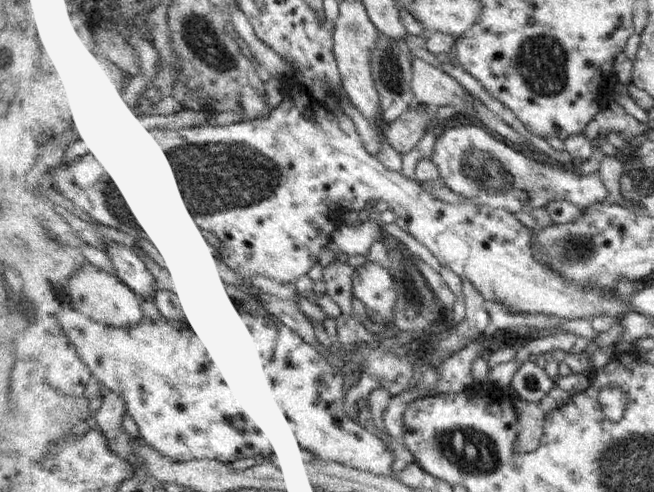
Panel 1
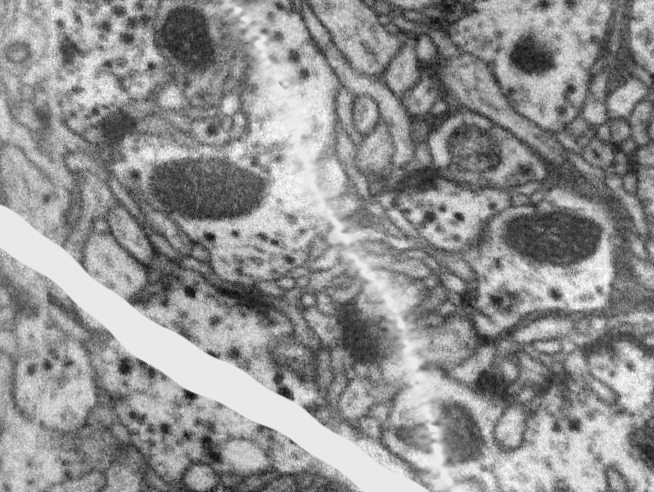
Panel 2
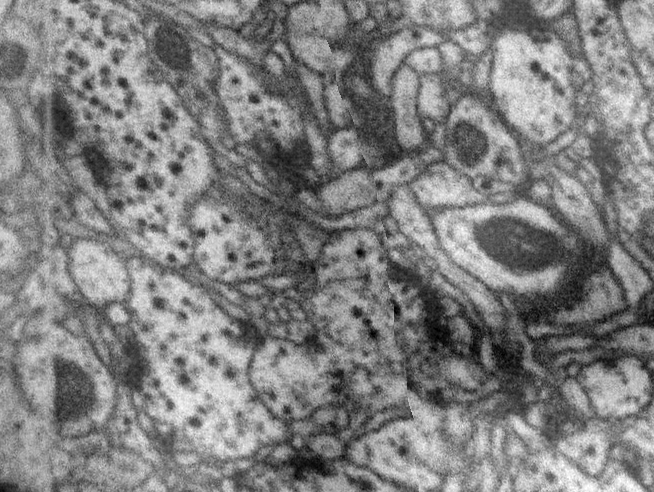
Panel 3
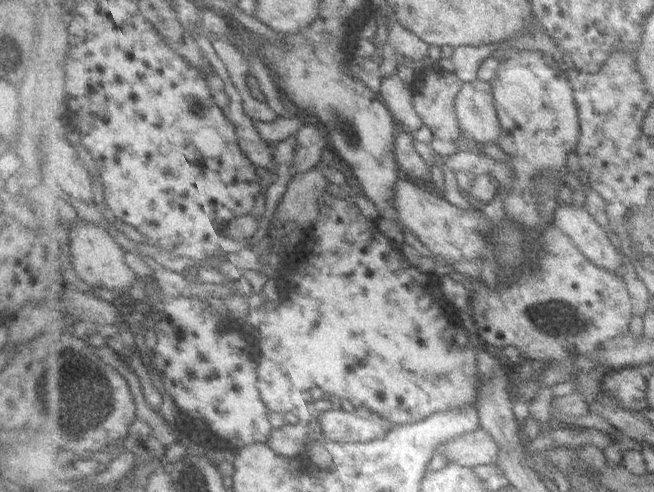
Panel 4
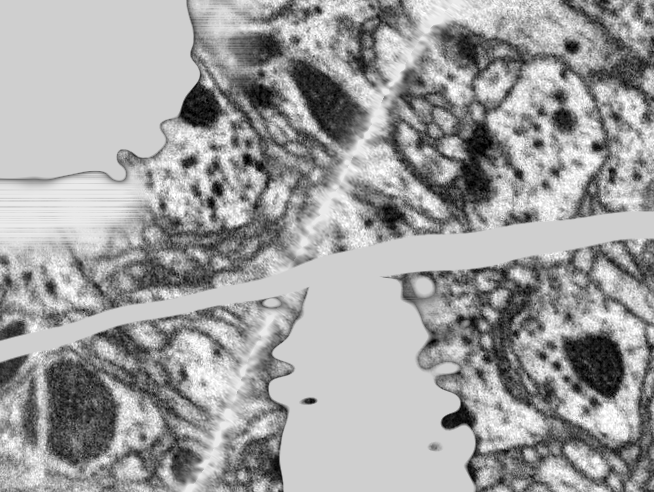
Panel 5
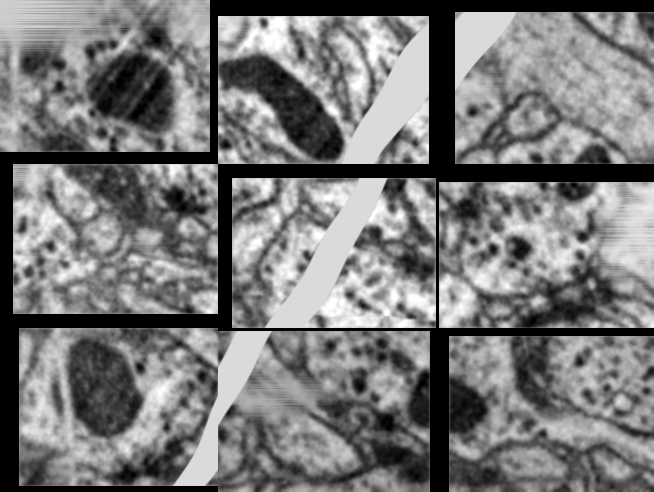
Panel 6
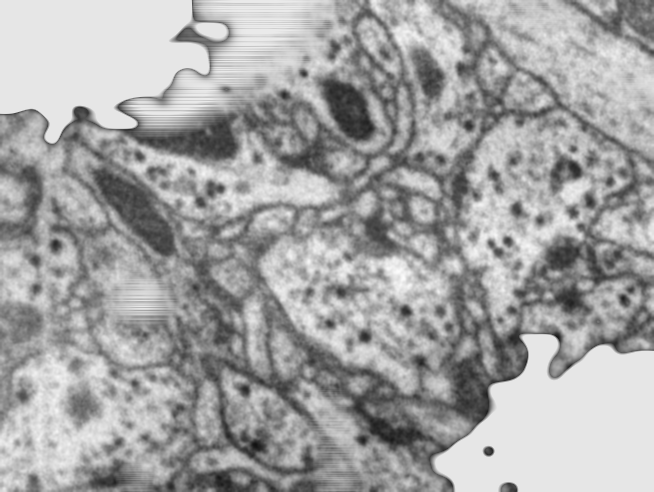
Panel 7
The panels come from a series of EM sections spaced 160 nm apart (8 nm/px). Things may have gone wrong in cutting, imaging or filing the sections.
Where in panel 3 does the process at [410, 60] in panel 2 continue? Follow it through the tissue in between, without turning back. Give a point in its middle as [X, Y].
[410, 131]

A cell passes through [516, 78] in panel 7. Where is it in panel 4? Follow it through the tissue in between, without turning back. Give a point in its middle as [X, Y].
[476, 107]

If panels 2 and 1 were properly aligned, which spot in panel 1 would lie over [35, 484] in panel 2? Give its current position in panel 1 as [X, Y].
[26, 459]

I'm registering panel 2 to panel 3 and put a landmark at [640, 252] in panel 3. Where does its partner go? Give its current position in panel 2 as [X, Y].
[647, 245]

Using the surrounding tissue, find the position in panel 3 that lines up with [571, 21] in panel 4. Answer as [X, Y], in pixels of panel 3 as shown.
[574, 19]

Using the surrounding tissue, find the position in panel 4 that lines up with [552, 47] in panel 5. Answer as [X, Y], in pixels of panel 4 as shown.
[545, 60]

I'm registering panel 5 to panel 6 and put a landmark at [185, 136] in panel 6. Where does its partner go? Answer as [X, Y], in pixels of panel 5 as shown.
[212, 146]

